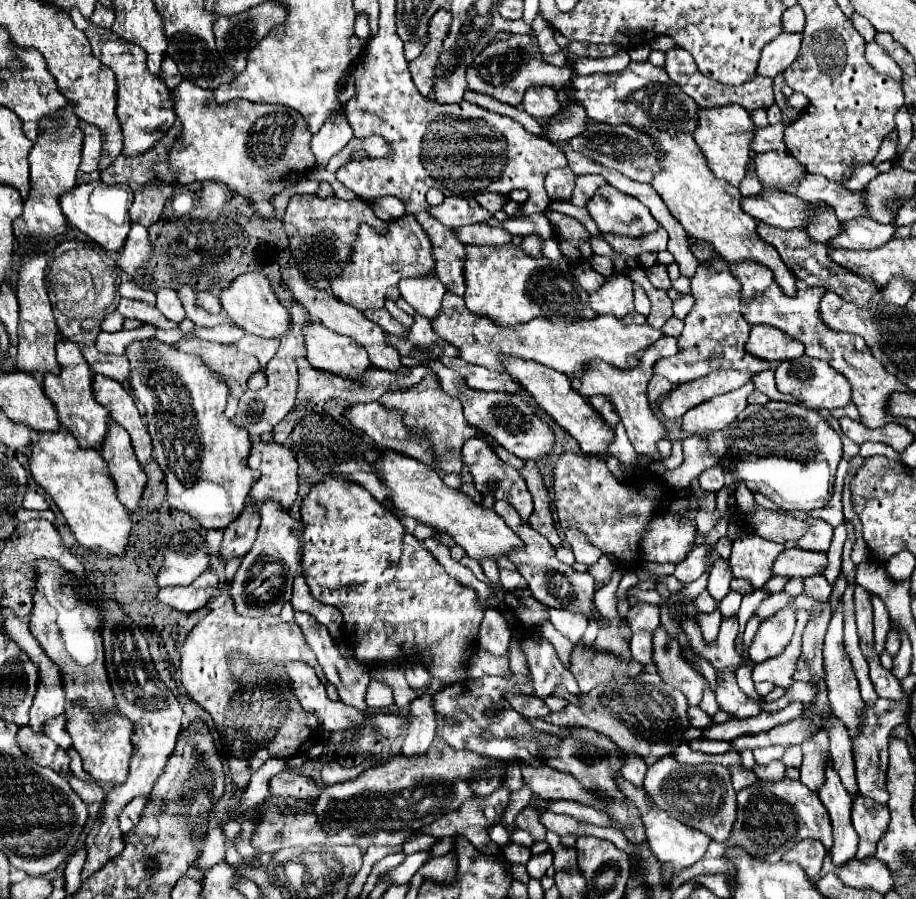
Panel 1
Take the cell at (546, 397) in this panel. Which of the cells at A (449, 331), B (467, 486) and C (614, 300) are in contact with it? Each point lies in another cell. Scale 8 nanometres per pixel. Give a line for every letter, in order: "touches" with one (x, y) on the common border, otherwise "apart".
A: touches (530, 359)
B: apart
C: apart

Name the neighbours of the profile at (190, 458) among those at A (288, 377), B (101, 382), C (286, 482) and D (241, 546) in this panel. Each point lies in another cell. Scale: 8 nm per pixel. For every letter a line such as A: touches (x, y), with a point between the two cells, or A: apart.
A: touches (243, 428)
B: touches (142, 417)
C: touches (252, 469)
D: touches (238, 516)

